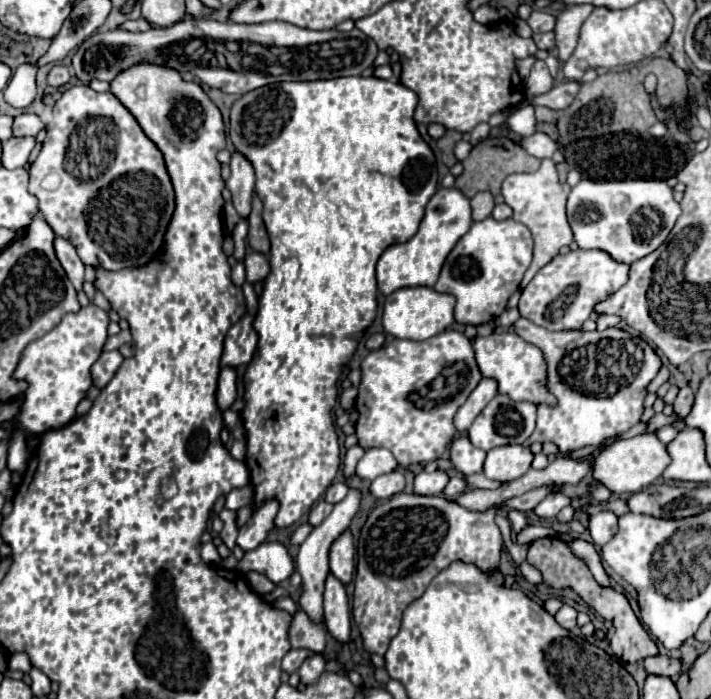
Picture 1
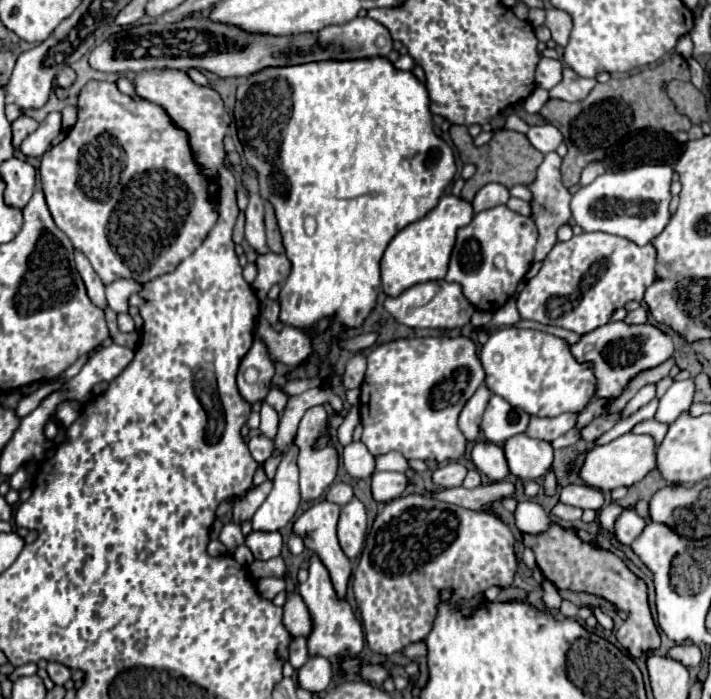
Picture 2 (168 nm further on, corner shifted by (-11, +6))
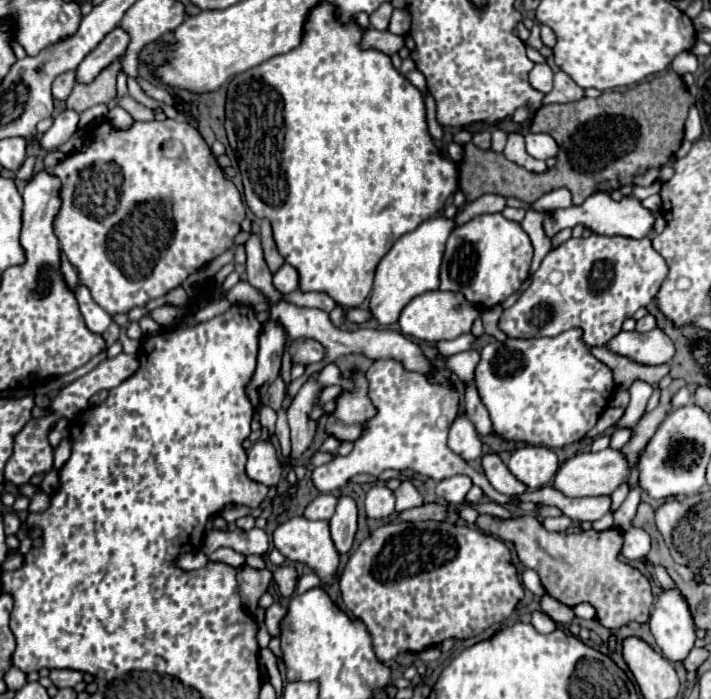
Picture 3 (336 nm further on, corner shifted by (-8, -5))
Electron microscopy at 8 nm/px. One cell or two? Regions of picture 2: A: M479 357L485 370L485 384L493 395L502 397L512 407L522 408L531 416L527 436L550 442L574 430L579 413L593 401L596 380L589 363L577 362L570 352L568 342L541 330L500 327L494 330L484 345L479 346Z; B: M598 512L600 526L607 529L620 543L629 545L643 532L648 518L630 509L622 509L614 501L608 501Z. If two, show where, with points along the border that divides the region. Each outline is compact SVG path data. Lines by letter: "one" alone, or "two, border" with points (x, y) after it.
A: two, border (578, 413), (576, 411), (566, 411), (551, 417), (531, 417)
B: two, border (624, 509), (613, 522), (613, 533), (615, 536)

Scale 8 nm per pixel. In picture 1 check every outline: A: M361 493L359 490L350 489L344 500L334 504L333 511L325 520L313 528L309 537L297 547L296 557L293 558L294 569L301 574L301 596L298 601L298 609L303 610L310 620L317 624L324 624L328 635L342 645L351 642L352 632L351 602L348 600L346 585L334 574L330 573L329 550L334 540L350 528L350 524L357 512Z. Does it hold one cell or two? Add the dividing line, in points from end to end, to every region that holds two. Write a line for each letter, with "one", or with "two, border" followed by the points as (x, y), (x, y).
A: two, border (330, 573), (325, 579), (322, 593), (324, 623)

